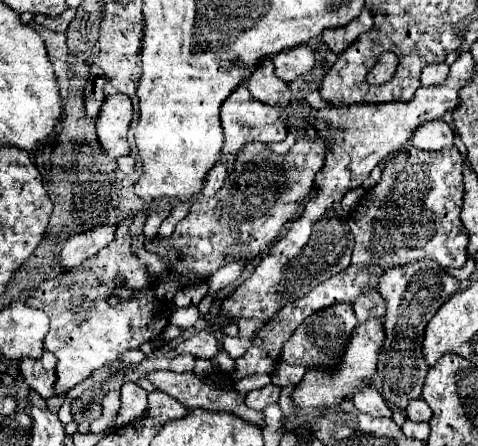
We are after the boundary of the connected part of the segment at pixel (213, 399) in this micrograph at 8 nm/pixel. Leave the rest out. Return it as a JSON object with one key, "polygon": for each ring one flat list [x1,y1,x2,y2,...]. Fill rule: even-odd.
{"polygon":[[152,370,146,374,146,378,160,390,160,392,166,392,168,396,176,398,180,404,184,404,186,408,204,408,204,410,210,410,210,412,228,412,232,416,238,416,242,418,244,422,252,424,252,426,258,426,260,430,266,426,264,422,264,412,256,412,252,408,248,408,244,404,244,394,236,392,236,390,222,390,222,388,212,388,210,384,206,384,202,378,198,378,194,372,184,372,184,374,178,374,178,372,170,372,170,370]]}

